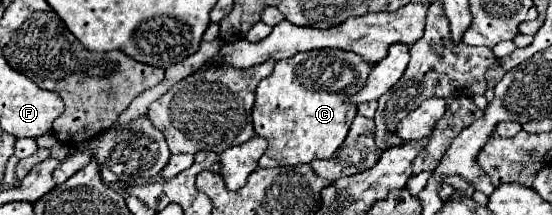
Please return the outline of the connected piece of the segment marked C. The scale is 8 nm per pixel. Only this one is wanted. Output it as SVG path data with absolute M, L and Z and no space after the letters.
M317 49L297 53L289 59L275 63L275 71L257 85L257 99L253 105L253 127L255 133L269 141L265 155L259 159L259 167L289 167L299 163L311 163L313 159L329 159L337 147L345 141L349 127L357 115L357 105L349 101L351 93L363 89L373 63L365 61L353 51L343 49Z

